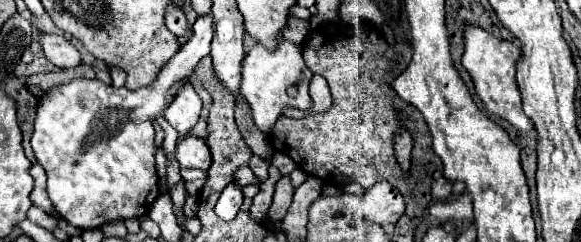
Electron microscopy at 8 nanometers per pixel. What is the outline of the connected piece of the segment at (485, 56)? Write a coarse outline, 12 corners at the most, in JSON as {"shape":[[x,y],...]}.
{"shape":[[467,25],[463,67],[489,113],[521,133],[521,49]]}

